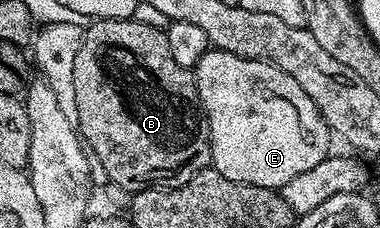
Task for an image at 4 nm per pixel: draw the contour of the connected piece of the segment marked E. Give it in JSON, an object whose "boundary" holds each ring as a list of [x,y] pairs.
{"boundary":[[[207,50],[196,64],[194,75],[198,86],[198,94],[200,95],[199,107],[208,120],[209,138],[212,147],[211,167],[216,168],[218,174],[222,174],[222,178],[230,178],[230,182],[246,182],[250,186],[262,186],[263,188],[279,190],[286,182],[290,182],[290,178],[295,178],[305,170],[311,170],[312,167],[318,166],[318,162],[322,162],[329,156],[331,148],[328,147],[331,146],[332,140],[334,141],[334,136],[328,124],[322,118],[318,106],[314,106],[314,102],[310,102],[310,94],[306,94],[306,90],[302,90],[302,86],[298,86],[298,82],[294,82],[294,78],[290,78],[290,74],[286,74],[276,64],[267,64],[265,60],[242,58],[238,54],[230,54],[229,52]]]}

